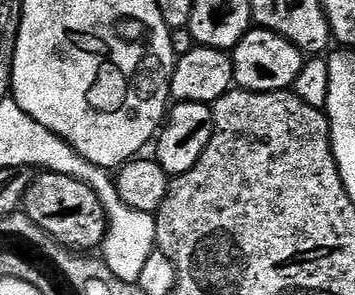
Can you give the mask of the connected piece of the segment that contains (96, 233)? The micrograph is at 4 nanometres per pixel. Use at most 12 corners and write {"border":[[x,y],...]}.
{"border":[[58,172],[34,175],[23,210],[74,250],[109,229],[95,190]]}

